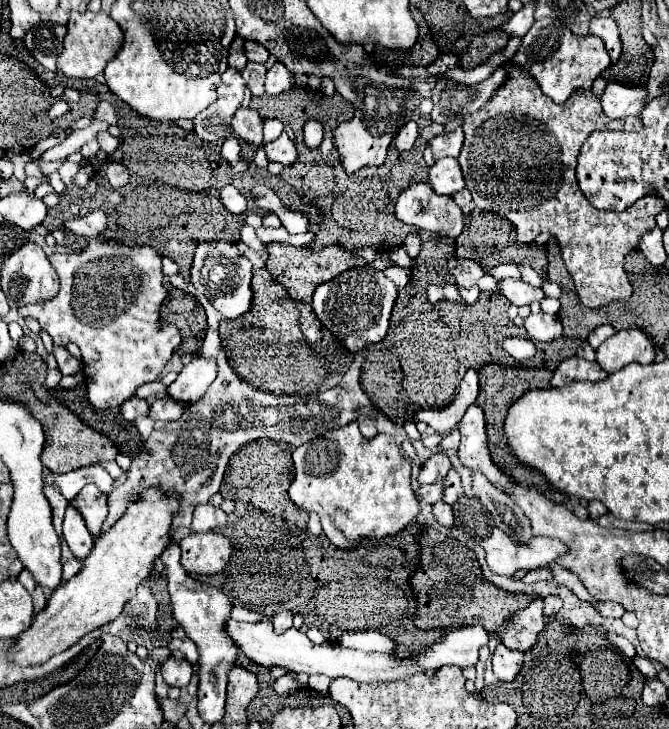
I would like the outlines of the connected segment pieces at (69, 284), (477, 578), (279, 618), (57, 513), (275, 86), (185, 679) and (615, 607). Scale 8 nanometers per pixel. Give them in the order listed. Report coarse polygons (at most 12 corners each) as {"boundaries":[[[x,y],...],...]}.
{"boundaries":[[[152,247],[50,253],[58,295],[24,305],[78,345],[88,401],[118,407],[182,339]],[[420,525],[408,573],[420,631],[496,631],[530,597],[488,583],[446,529]],[[292,613],[272,617],[274,631],[280,635],[292,627]],[[46,487],[52,507],[54,529],[62,533],[62,519],[68,507],[66,497],[56,487]],[[276,61],[266,73],[266,93],[278,95],[294,85],[294,75]],[[168,657],[160,673],[170,687],[186,687],[192,665]],[[598,602],[596,609],[606,617],[621,618],[625,609],[617,602]]]}

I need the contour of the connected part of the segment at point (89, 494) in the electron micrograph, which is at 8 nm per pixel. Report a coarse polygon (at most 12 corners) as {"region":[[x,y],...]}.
{"region":[[86,485],[70,503],[98,537],[108,517],[106,495]]}

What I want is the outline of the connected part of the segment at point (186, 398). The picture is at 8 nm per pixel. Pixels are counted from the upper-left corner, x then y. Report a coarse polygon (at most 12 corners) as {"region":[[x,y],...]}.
{"region":[[196,355],[168,387],[192,407],[214,379],[216,363]]}

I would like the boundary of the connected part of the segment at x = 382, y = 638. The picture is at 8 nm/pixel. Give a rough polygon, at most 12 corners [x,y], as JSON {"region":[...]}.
{"region":[[344,631],[338,645],[366,653],[392,653],[396,647],[376,631]]}

